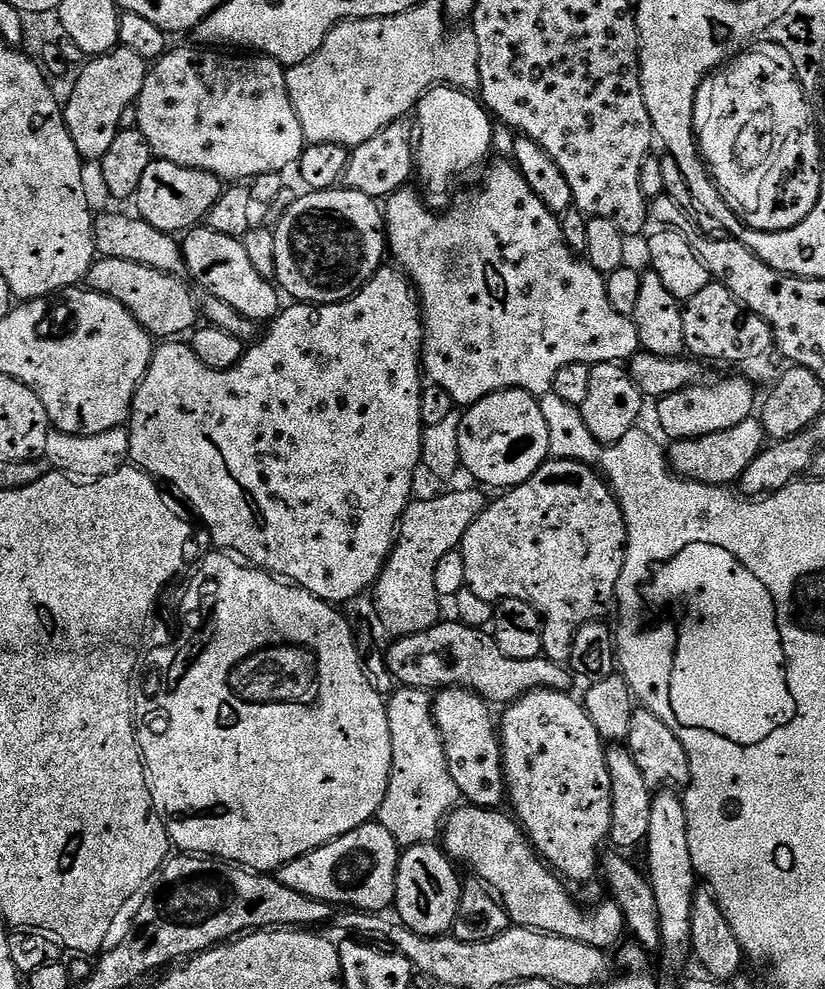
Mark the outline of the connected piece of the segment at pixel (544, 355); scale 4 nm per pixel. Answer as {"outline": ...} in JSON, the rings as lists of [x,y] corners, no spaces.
{"outline":[[[508,158],[494,160],[487,165],[489,168],[488,173],[484,176],[484,189],[474,193],[473,196],[466,197],[465,200],[458,201],[445,216],[431,212],[431,210],[436,210],[425,203],[419,191],[416,191],[417,193],[412,192],[411,187],[401,188],[393,196],[387,197],[386,207],[383,209],[386,244],[390,249],[391,259],[393,256],[397,260],[393,261],[411,280],[412,287],[418,293],[420,311],[424,317],[423,375],[431,383],[442,386],[442,390],[446,390],[446,394],[450,394],[452,403],[456,406],[460,406],[460,404],[471,406],[490,394],[505,392],[511,388],[529,392],[531,396],[537,398],[546,396],[551,393],[554,374],[558,374],[558,370],[562,370],[562,366],[570,366],[571,364],[620,364],[631,360],[637,352],[641,351],[636,321],[631,316],[618,314],[618,310],[614,310],[614,306],[610,306],[610,298],[606,294],[608,281],[605,273],[594,270],[594,266],[588,263],[587,259],[581,258],[577,253],[570,250],[570,246],[566,246],[566,238],[562,238],[557,213],[550,211],[542,202],[542,198],[538,198],[538,194],[534,194],[534,190],[530,190],[530,186],[526,184],[526,178],[522,178],[522,174],[516,168],[515,163]]]}

